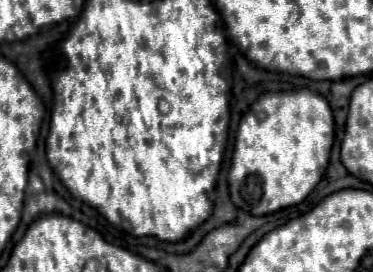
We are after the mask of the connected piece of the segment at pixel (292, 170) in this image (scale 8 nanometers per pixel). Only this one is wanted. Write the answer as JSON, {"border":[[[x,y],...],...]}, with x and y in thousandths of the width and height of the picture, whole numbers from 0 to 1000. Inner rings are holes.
{"border":[[[831,335],[702,342],[649,423],[611,636],[622,746],[670,790],[718,790],[810,746],[863,658],[895,526],[879,371]]]}

